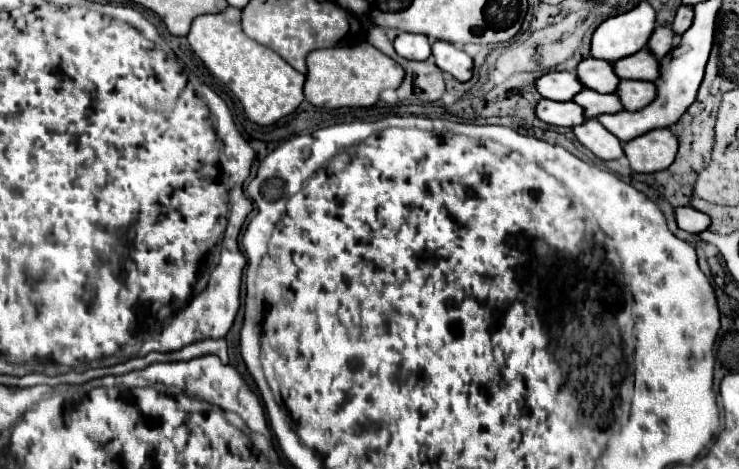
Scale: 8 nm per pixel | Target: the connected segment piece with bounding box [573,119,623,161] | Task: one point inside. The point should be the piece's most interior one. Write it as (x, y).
(591, 134)

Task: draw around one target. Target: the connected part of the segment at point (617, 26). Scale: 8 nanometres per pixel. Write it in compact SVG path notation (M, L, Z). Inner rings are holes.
M641 1L627 13L609 17L593 33L591 55L611 61L635 55L647 45L655 29L655 17L657 13L647 1Z

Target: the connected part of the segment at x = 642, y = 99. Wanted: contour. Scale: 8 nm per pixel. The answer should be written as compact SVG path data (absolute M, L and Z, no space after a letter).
M627 79L621 81L617 95L623 99L623 107L627 111L639 111L655 99L655 83Z

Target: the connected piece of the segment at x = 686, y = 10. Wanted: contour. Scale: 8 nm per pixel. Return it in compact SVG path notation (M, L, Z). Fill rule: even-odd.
M681 5L679 7L679 11L677 11L677 15L675 15L675 21L673 21L673 29L677 31L677 35L683 35L689 27L691 27L691 23L693 23L693 7L691 5Z

